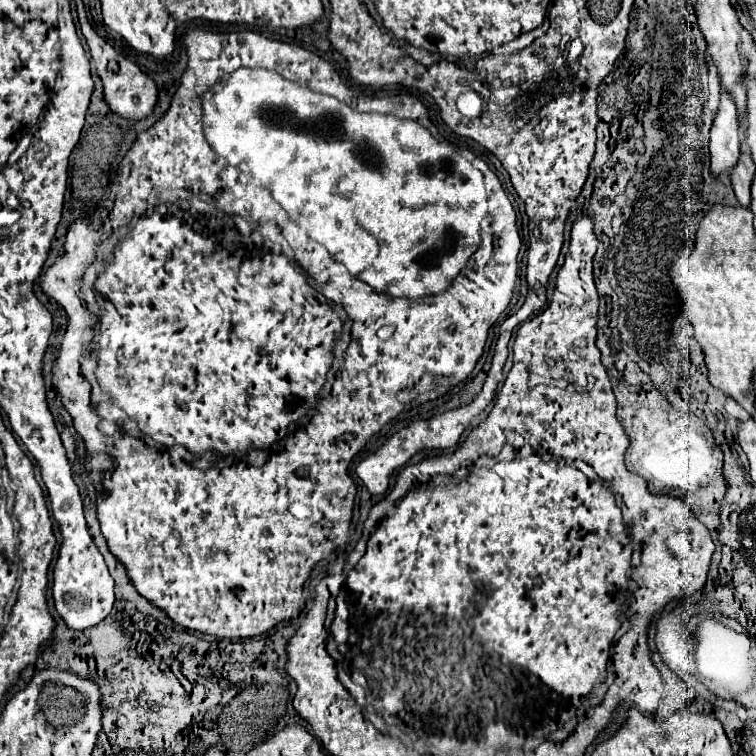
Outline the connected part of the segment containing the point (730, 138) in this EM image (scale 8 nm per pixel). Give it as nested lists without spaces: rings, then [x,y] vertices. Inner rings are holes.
[[[723,89],[709,139],[711,171],[719,175],[731,169],[739,159],[739,147],[741,147],[741,137],[739,137],[737,107],[733,97]]]

